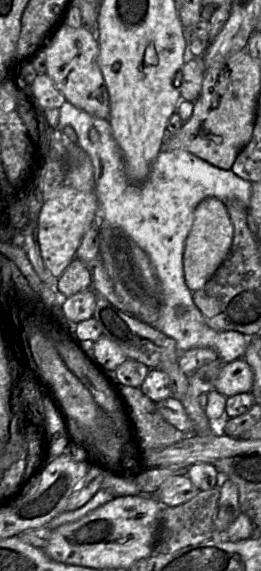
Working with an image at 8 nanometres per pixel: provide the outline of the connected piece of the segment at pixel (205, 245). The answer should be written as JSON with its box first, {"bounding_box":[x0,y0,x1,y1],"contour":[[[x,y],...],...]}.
{"bounding_box":[183,197,234,292],"contour":[[[216,197],[203,199],[194,211],[193,225],[186,239],[183,253],[184,278],[186,285],[192,292],[202,289],[226,259],[231,250],[233,235],[234,227],[225,202]]]}

